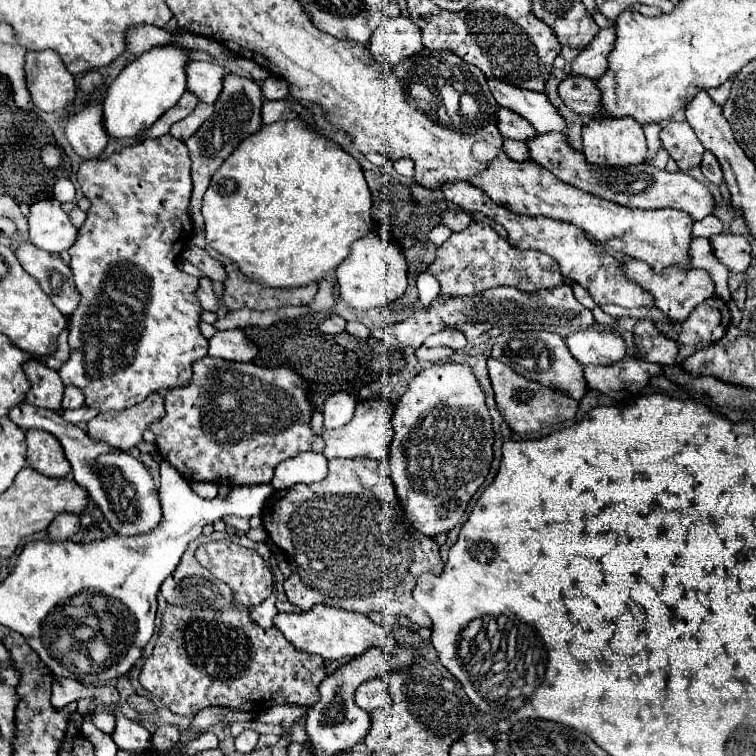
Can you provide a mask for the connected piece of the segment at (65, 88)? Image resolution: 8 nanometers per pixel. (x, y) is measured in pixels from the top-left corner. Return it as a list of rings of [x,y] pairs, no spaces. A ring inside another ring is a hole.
[[[29,51],[25,63],[27,89],[37,109],[53,113],[75,99],[75,79],[55,51]]]

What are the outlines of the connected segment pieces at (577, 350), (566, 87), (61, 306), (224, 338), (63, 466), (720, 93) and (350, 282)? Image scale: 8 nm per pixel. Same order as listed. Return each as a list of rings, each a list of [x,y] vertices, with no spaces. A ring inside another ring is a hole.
[[[609,327],[581,329],[569,335],[565,343],[581,365],[611,365],[625,357],[621,335]]]
[[[581,75],[567,77],[559,85],[559,95],[565,101],[565,105],[575,113],[589,117],[599,115],[601,97],[599,97],[599,87],[595,87],[593,79],[583,79]]]
[[[23,243],[15,249],[19,263],[25,271],[41,285],[41,289],[51,297],[53,305],[69,317],[79,305],[79,293],[75,291],[73,275],[69,265],[61,261],[59,255],[37,249],[31,243]]]
[[[231,329],[231,331],[217,331],[209,339],[209,355],[211,357],[221,357],[227,361],[241,361],[249,363],[251,355],[253,359],[257,357],[255,347],[249,345],[241,329]]]
[[[29,429],[25,431],[27,441],[27,463],[47,475],[47,477],[67,477],[71,473],[71,465],[63,455],[61,443],[47,431]]]
[[[731,79],[727,83],[723,83],[721,87],[717,87],[717,89],[709,89],[707,93],[711,95],[711,99],[715,99],[715,103],[723,105],[729,99],[729,89],[731,89]]]
[[[367,235],[351,245],[351,255],[337,267],[341,299],[359,311],[369,311],[397,301],[407,289],[407,261],[401,249],[377,235]]]

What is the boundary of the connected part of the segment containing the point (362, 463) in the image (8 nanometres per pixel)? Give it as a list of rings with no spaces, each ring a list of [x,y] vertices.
[[[331,459],[329,473],[319,483],[297,483],[285,493],[275,491],[265,505],[263,527],[267,529],[271,541],[281,547],[291,559],[291,575],[285,579],[283,587],[289,603],[297,605],[301,611],[309,611],[317,603],[323,603],[355,613],[403,613],[413,623],[431,627],[431,619],[413,601],[411,591],[423,573],[439,575],[443,571],[439,545],[431,537],[415,531],[405,519],[403,509],[395,497],[389,467],[383,461],[377,463],[373,459]]]

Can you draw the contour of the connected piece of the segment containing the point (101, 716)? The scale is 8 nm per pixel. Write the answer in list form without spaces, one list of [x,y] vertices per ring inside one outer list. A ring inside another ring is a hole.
[[[99,709],[99,711],[93,715],[93,721],[95,721],[95,725],[97,725],[103,733],[113,735],[113,731],[115,731],[115,715],[113,715],[111,711]]]

